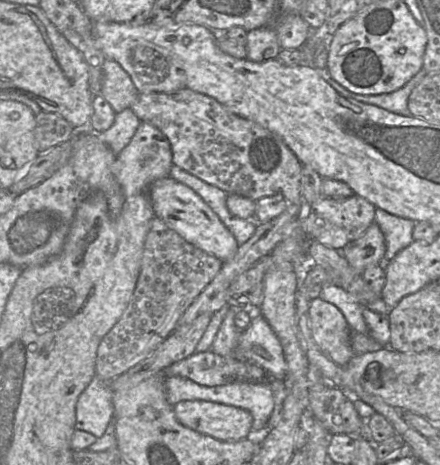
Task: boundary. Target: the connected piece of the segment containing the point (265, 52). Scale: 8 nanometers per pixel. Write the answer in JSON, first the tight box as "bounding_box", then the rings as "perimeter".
{"bounding_box":[246,27,281,62],"perimeter":[[[262,27],[247,32],[246,55],[253,62],[277,59],[281,47],[273,27]]]}

